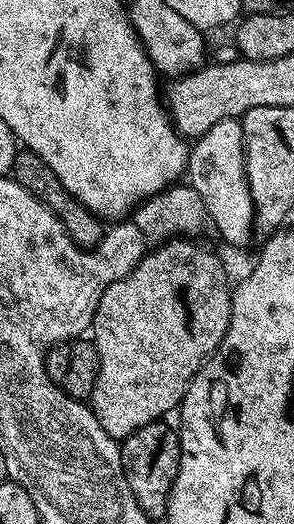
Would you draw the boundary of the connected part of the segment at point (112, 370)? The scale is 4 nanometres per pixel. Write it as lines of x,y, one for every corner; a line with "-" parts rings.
172,239
156,244
154,248
143,254
143,258
139,260
137,267
133,267
133,271
129,275
117,279
109,287
105,287
105,291
97,303
97,311
91,320
89,337
99,356
99,374
89,398
89,404
95,413
95,418
98,419
101,427
110,437
116,439
128,437
149,423
166,418
168,416
166,413
170,409
171,412
178,410
183,403
183,396
189,387
189,383
195,377
195,373
202,367
203,362
215,352
215,348
221,343
221,339
229,327
233,289
230,284
227,286
227,273
223,270
223,265
219,262
217,254
210,253
209,250
202,249
201,246
195,244
199,243
191,239

